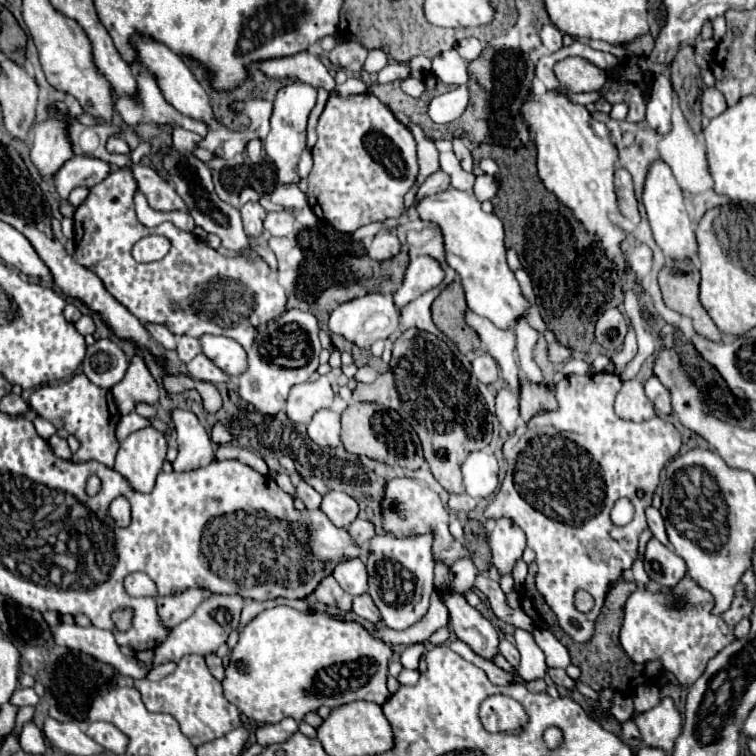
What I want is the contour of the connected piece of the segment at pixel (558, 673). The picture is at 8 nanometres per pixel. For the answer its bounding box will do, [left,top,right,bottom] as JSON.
[548,667,576,689]

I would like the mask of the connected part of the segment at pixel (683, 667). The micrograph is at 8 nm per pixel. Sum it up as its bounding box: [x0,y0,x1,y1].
[620,575,752,687]

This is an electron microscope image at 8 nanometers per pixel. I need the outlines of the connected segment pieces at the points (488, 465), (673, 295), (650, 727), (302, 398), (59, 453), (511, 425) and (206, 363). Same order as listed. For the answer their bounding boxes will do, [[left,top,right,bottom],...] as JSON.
[[462,451,498,497],[658,259,720,341],[634,697,682,751],[286,377,334,423],[48,435,72,459],[496,391,520,433],[188,353,230,383]]

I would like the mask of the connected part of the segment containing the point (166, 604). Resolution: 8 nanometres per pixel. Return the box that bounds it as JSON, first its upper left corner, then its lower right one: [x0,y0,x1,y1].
[158,589,210,629]

